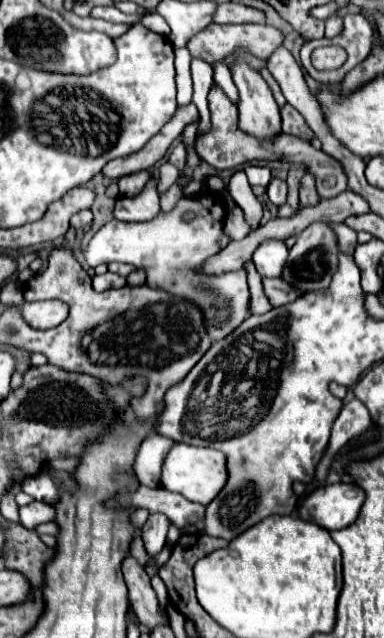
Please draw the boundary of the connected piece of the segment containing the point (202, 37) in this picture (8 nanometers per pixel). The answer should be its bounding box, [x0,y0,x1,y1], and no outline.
[188,24,284,64]

